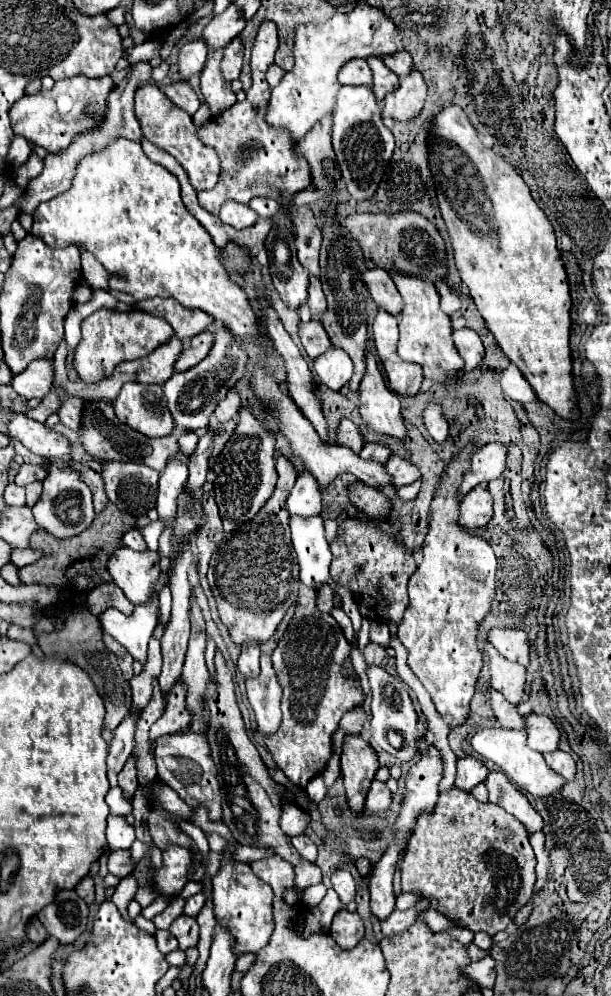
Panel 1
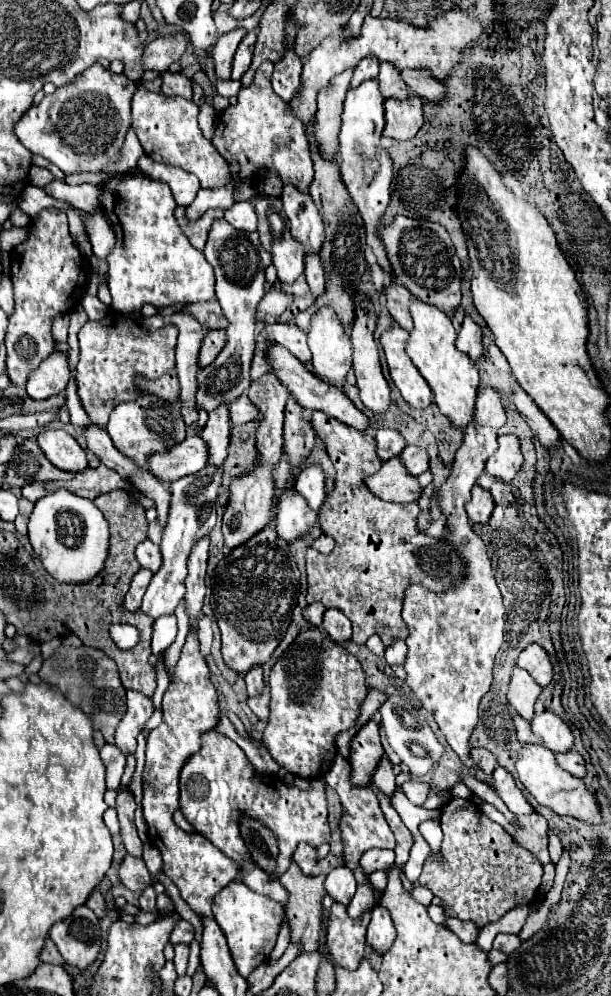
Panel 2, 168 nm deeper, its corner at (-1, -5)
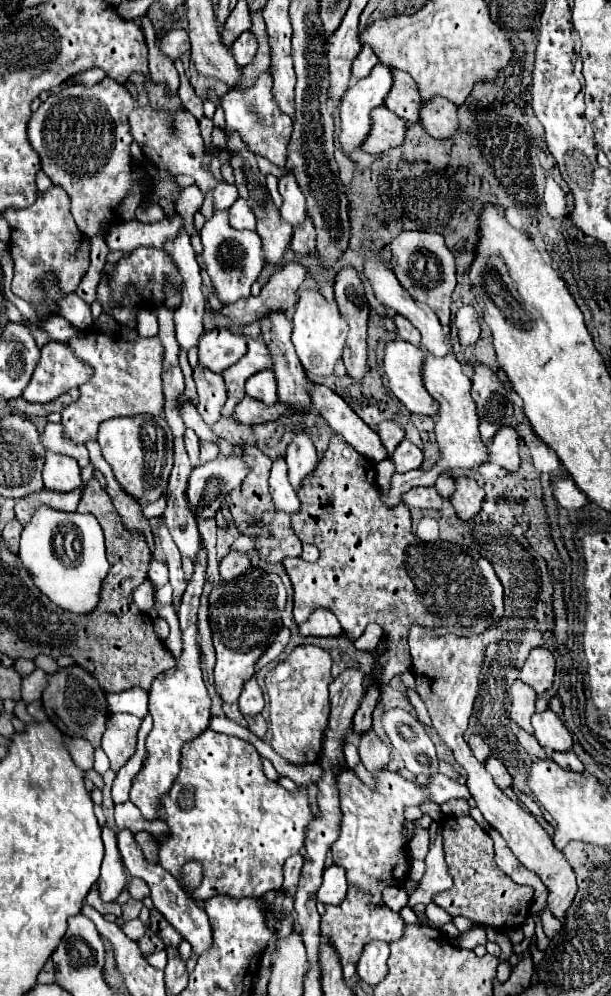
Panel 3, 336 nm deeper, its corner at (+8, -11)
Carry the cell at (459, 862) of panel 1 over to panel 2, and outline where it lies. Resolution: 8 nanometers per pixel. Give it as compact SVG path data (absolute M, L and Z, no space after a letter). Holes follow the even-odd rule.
M452 799L442 807L440 819L444 841L444 861L436 861L432 855L426 859L420 885L428 887L436 897L444 901L446 909L452 909L454 917L470 919L478 927L502 919L518 905L532 905L538 898L542 865L536 857L514 843L514 839L494 821L490 821L470 799Z

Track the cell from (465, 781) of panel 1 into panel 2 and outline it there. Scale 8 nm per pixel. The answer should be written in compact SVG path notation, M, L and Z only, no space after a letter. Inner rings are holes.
M476 747L476 749L472 749L472 755L474 755L474 761L476 761L488 775L494 771L494 767L496 767L496 757L494 757L488 749Z

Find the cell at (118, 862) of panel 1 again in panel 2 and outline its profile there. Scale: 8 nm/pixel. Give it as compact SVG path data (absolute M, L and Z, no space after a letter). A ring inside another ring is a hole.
M130 855L120 865L120 879L122 879L124 887L128 887L130 891L144 891L146 887L152 885L152 877L150 877L144 861L134 859Z

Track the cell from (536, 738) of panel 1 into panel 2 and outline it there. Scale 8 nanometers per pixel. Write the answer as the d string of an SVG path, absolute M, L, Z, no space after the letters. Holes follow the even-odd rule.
M552 711L534 715L532 729L538 737L542 737L544 747L548 747L554 753L570 751L574 745L574 735L572 735L570 727Z

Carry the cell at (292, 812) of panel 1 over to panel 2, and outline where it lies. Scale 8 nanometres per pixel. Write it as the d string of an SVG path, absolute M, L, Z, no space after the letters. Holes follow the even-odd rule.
M208 731L206 735L202 735L202 749L190 757L186 767L182 767L180 809L186 821L196 829L196 833L210 839L226 857L234 859L238 863L238 869L244 867L244 859L250 859L250 853L240 835L238 817L244 813L264 823L278 839L280 853L276 859L274 875L270 875L270 879L278 879L290 867L298 843L318 847L330 841L324 787L324 779L312 779L310 789L300 791L298 787L286 785L278 775L262 775L252 767L244 751L232 739L218 731ZM202 809L208 809L208 819L194 819Z

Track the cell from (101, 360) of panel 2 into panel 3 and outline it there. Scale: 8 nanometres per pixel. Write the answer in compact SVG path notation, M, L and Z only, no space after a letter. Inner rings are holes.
M85 331L69 339L69 347L77 359L85 361L93 369L91 379L81 385L81 397L75 403L67 405L61 413L63 431L75 443L95 439L99 423L113 417L131 417L139 413L161 415L165 399L161 381L165 351L161 349L159 337L137 337L135 341L125 341L101 331Z

